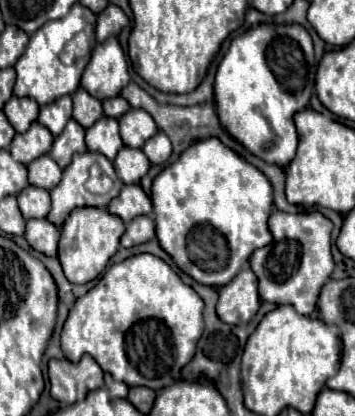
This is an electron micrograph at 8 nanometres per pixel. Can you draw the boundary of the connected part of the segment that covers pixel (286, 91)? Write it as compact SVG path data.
M257 24L243 36L231 40L215 74L215 110L223 128L257 158L285 168L297 150L297 130L293 116L307 108L315 84L313 42L301 24Z

